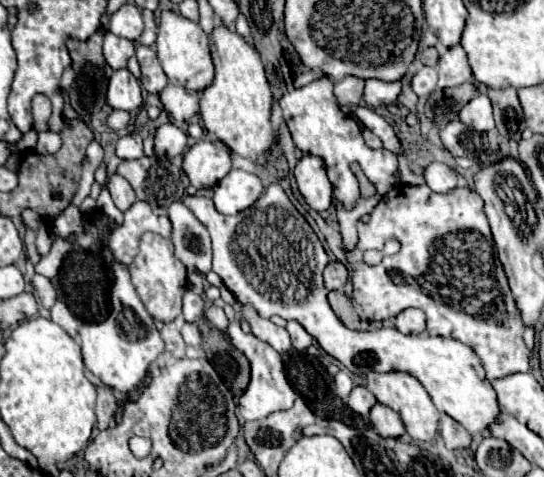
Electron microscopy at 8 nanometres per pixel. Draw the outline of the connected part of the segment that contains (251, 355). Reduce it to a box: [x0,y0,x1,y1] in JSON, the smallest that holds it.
[227,321,297,421]

